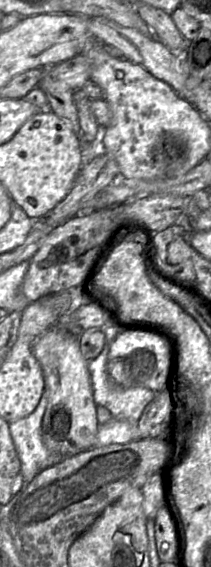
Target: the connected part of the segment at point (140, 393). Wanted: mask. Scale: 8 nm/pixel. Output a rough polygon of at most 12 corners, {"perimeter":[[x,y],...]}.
{"perimeter":[[119,323],[101,330],[104,349],[88,361],[94,401],[113,418],[137,423],[157,392],[125,389],[107,372]]}

